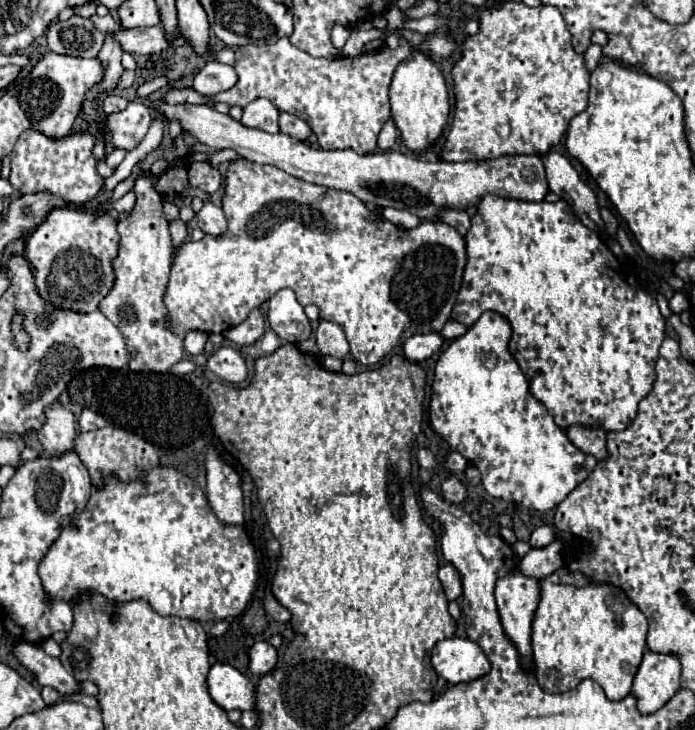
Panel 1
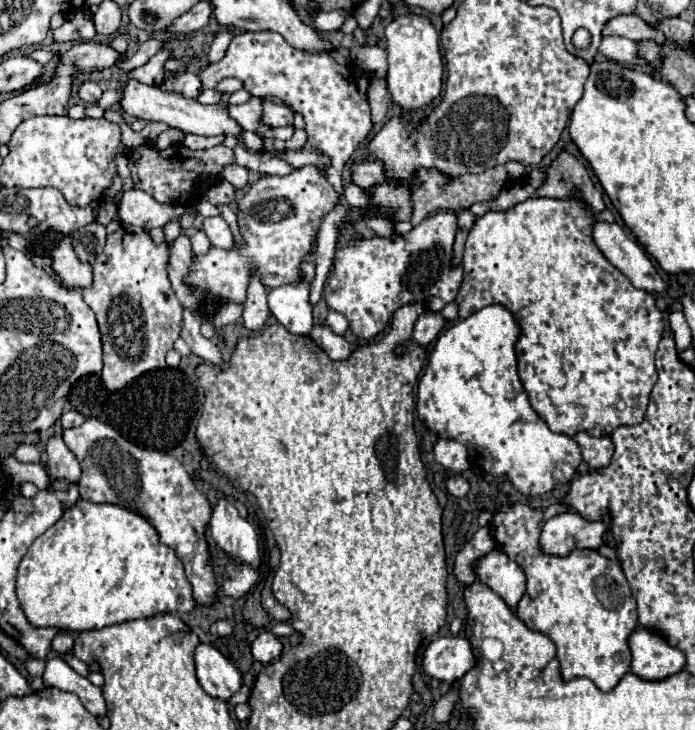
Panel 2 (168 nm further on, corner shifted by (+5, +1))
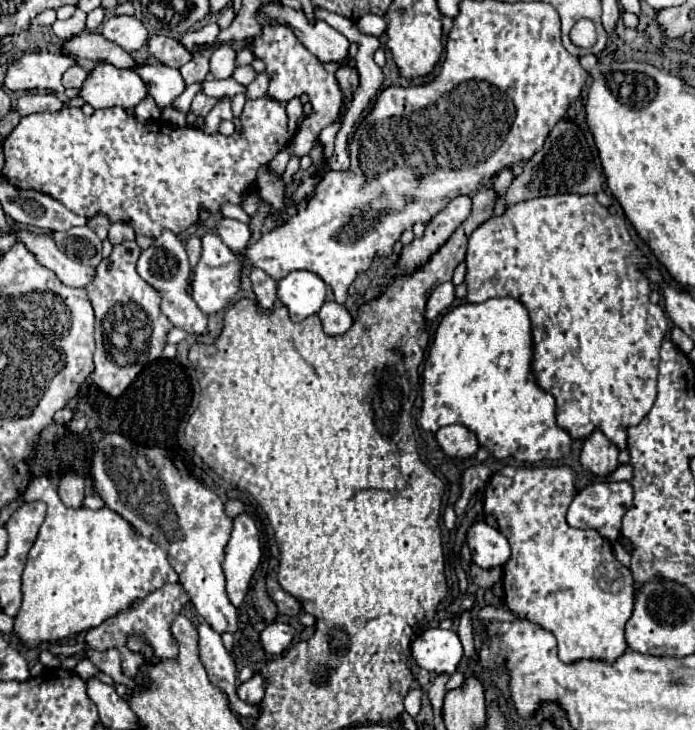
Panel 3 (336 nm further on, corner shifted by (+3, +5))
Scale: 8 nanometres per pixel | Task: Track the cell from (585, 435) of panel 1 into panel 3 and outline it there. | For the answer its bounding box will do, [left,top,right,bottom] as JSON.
[581,432,619,476]

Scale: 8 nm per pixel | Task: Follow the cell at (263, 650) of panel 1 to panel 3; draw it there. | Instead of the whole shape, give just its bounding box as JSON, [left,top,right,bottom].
[261,622,295,654]

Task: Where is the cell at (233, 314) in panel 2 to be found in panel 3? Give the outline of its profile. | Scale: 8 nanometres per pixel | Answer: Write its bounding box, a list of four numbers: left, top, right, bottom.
[217,218,253,252]

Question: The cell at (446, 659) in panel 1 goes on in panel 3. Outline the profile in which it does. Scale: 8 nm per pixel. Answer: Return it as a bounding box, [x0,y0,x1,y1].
[411,628,463,674]

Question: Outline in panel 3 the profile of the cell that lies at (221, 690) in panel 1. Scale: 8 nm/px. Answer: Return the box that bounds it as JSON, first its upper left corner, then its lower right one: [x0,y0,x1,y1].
[197,622,243,710]

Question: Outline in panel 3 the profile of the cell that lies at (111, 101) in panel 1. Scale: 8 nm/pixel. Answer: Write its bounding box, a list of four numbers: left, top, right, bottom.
[63,66,87,88]

